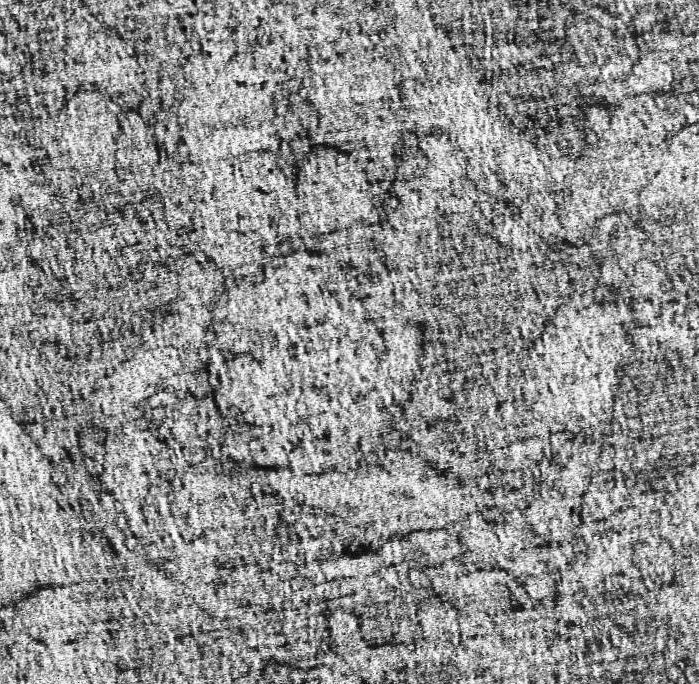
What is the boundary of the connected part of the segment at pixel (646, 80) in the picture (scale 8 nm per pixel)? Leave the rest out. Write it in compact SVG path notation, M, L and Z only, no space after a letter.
M646 54L634 62L630 62L628 86L634 94L654 94L668 92L672 82L670 66L656 54Z

